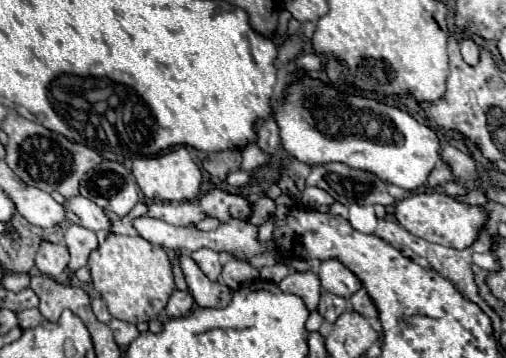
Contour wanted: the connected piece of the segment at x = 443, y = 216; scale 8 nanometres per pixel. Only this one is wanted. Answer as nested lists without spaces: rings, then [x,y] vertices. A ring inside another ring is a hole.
[[[429,191],[429,193],[413,195],[409,199],[399,201],[395,207],[395,217],[409,233],[413,233],[425,241],[439,243],[445,247],[455,247],[455,249],[469,247],[477,239],[477,233],[487,219],[481,205],[473,205],[473,207],[463,205],[463,203],[457,203],[449,195],[439,193],[439,191]]]

